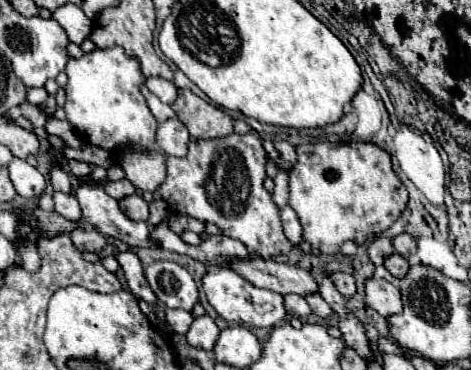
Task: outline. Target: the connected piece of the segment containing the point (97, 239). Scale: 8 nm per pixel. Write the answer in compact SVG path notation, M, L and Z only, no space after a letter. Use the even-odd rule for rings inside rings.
M74 229L74 233L70 233L72 243L80 249L80 251L102 251L106 245L106 237L96 231L96 229Z

